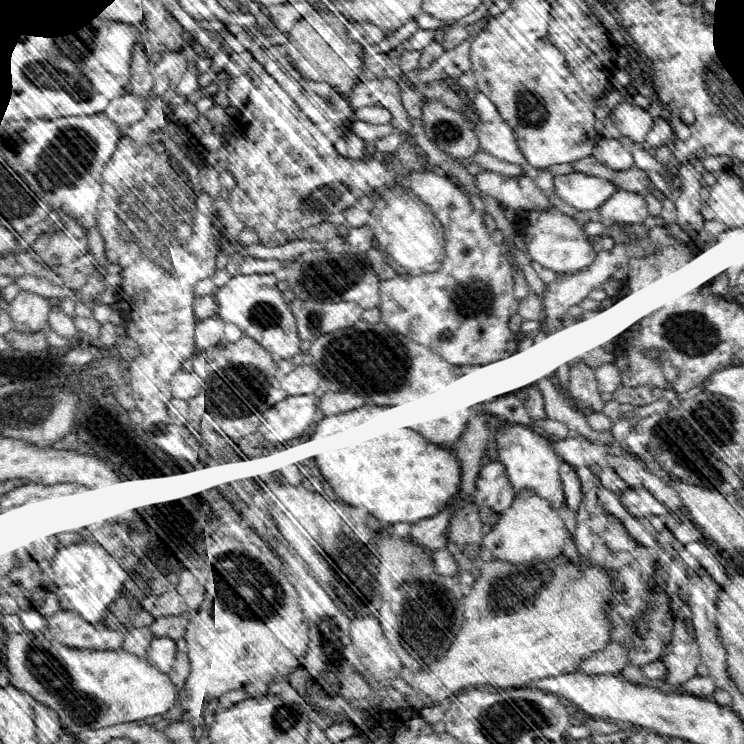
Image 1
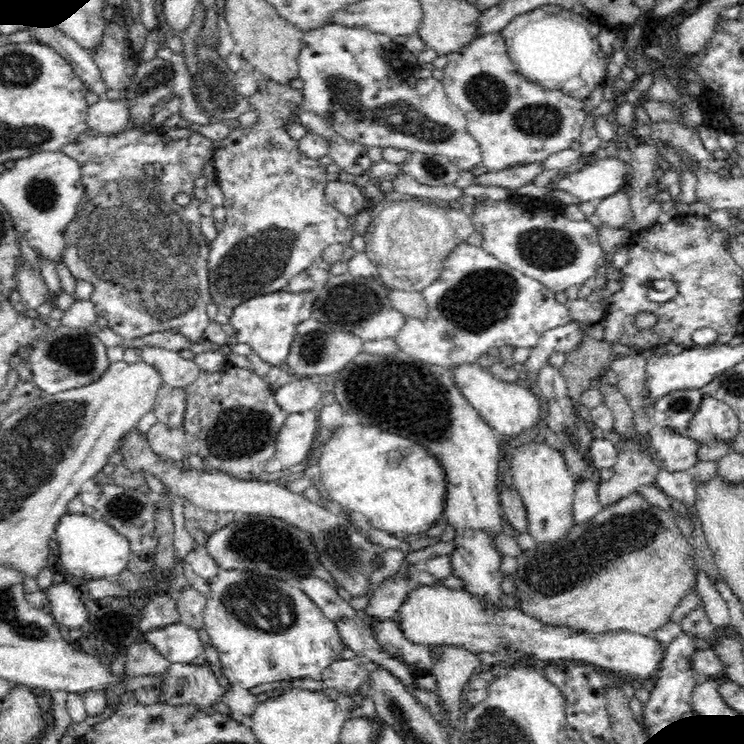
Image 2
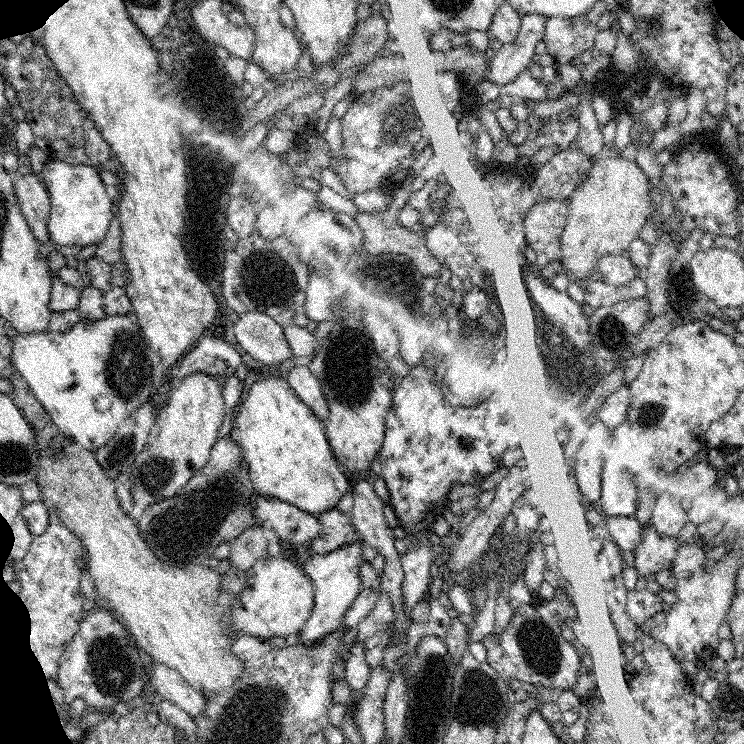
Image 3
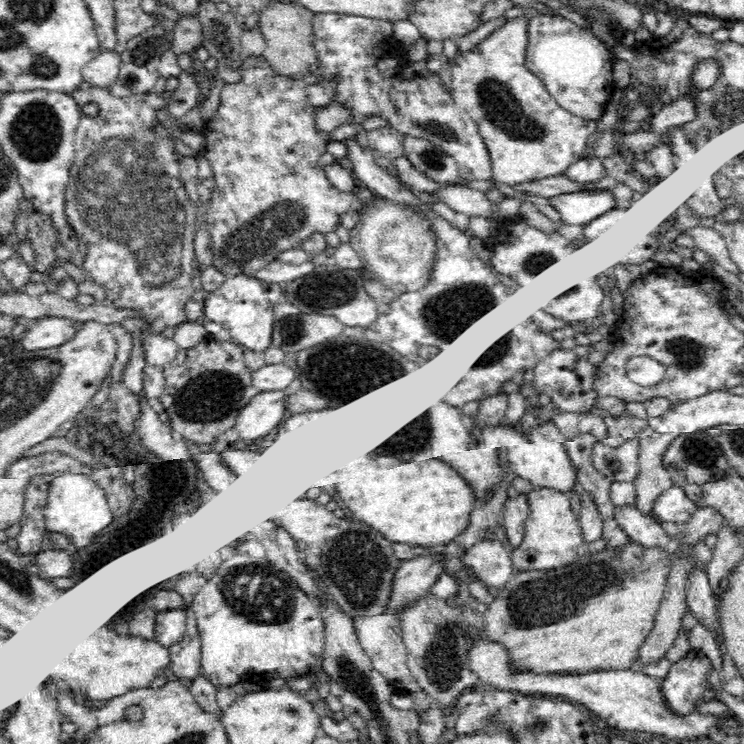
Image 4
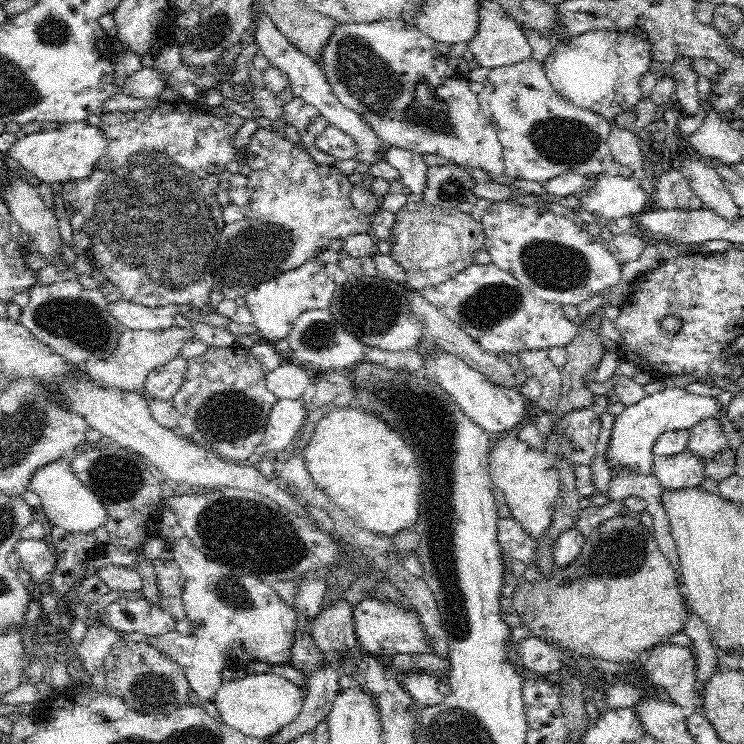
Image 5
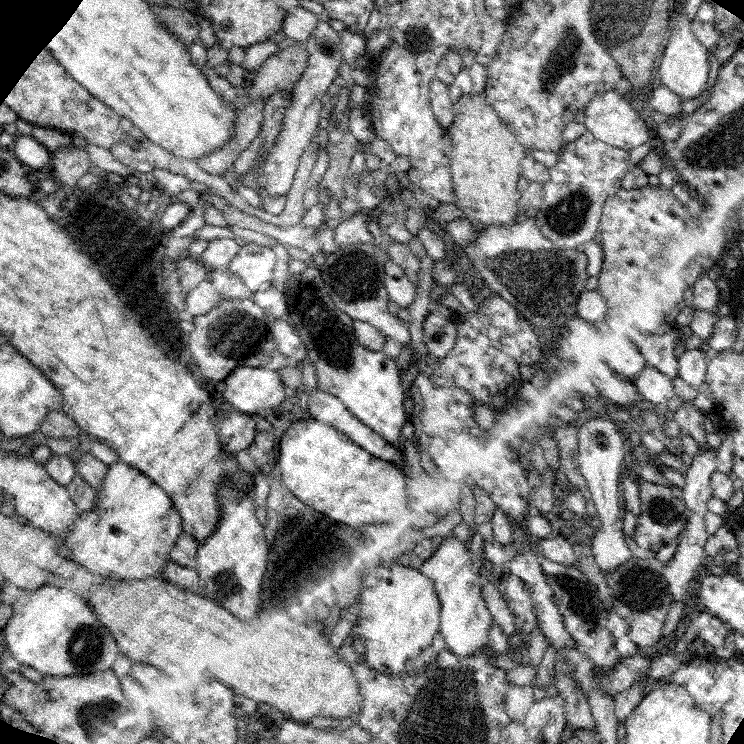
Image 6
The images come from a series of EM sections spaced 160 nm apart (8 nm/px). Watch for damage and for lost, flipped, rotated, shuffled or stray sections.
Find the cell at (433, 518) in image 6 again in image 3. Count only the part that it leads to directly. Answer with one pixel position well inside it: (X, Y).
(292, 525)

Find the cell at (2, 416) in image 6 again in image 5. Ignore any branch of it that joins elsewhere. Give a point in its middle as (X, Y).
(70, 505)

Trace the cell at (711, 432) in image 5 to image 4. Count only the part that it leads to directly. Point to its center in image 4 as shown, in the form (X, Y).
(732, 496)

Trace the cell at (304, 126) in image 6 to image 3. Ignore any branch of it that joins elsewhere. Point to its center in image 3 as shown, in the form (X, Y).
(509, 63)

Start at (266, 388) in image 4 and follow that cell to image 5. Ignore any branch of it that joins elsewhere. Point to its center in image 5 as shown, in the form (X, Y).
(289, 382)

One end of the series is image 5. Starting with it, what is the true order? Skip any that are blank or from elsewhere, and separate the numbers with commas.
5, 2, 4, 1, 3, 6

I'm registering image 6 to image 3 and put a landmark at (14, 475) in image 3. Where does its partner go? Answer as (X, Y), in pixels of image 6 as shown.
(104, 644)

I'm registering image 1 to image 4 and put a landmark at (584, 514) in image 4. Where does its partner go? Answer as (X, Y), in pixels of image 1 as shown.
(564, 498)

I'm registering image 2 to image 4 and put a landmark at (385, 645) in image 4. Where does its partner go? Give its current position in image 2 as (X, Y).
(399, 642)

